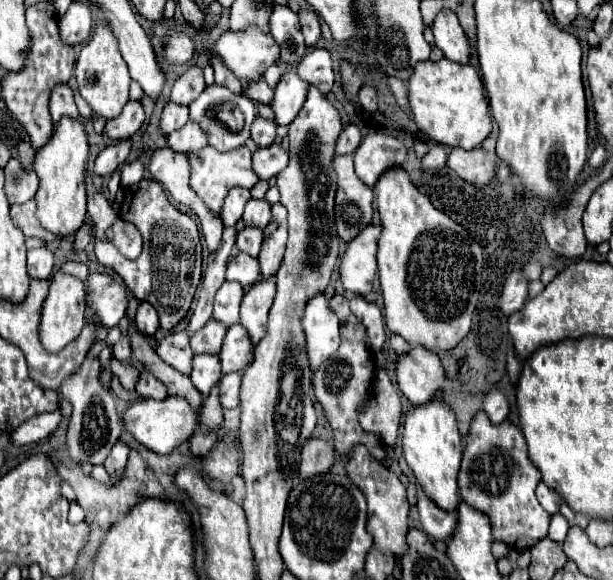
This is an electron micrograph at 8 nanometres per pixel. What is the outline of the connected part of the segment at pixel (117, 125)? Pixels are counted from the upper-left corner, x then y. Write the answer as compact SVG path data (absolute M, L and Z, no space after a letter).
M128 101L122 113L110 121L106 121L106 135L118 141L130 139L144 123L144 105L142 101Z

